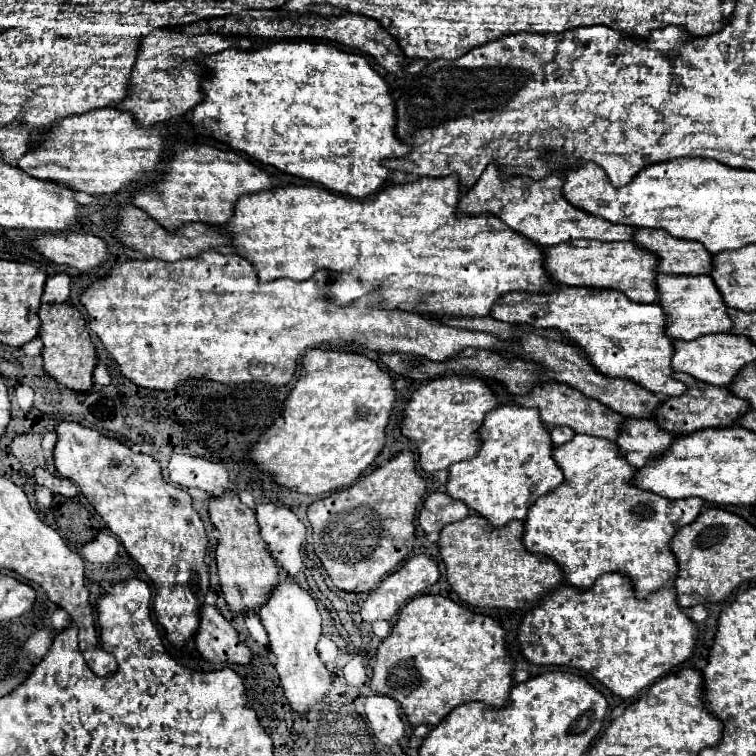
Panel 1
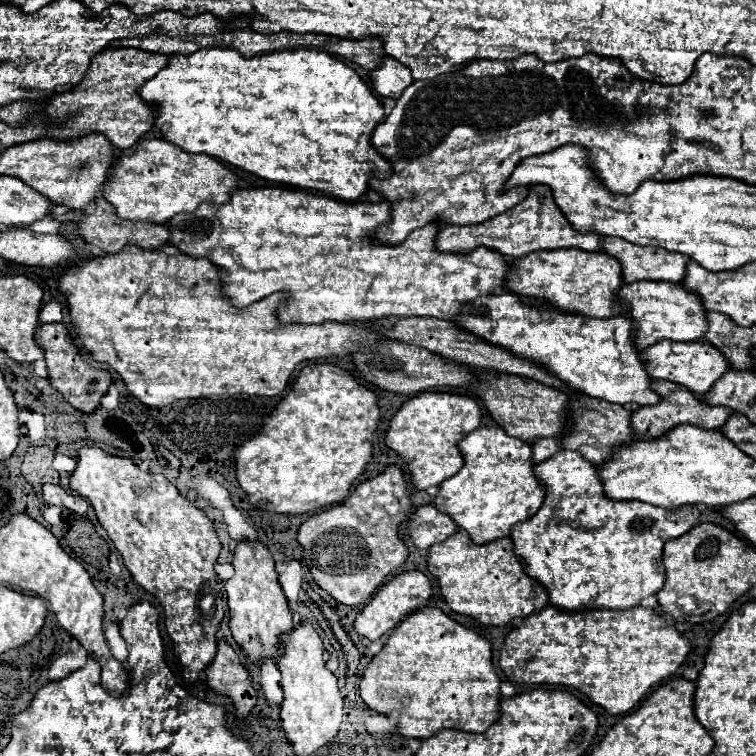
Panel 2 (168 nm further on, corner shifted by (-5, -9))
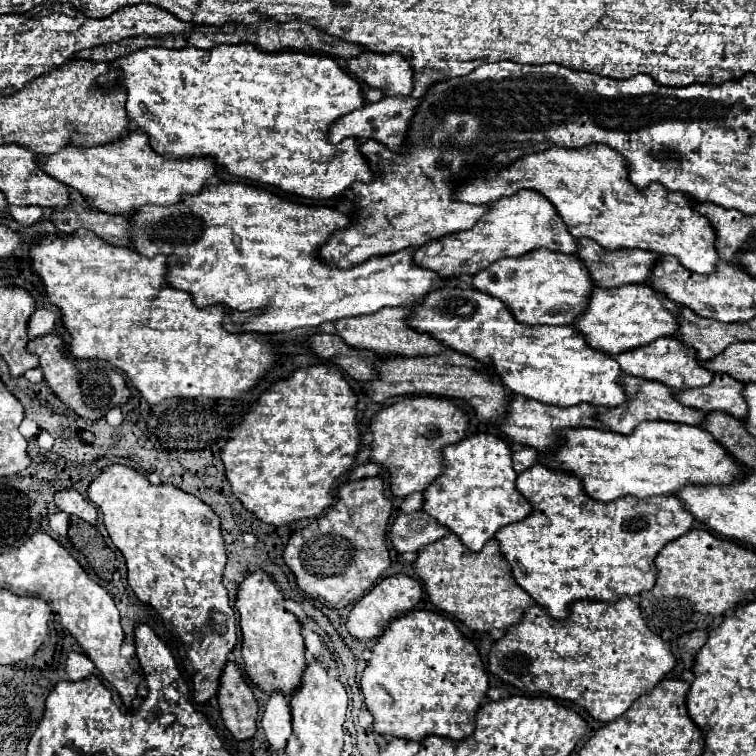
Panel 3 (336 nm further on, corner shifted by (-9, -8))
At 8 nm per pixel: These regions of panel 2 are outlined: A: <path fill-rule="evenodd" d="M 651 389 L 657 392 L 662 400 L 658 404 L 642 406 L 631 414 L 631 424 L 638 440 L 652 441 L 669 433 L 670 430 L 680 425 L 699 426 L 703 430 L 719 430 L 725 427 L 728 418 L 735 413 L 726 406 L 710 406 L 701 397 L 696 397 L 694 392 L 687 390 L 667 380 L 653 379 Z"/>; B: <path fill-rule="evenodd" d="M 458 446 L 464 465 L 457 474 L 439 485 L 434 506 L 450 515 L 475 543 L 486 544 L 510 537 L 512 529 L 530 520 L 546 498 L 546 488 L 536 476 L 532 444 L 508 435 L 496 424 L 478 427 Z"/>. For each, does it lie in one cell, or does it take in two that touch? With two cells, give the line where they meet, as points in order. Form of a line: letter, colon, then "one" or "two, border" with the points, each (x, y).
A: one
B: one

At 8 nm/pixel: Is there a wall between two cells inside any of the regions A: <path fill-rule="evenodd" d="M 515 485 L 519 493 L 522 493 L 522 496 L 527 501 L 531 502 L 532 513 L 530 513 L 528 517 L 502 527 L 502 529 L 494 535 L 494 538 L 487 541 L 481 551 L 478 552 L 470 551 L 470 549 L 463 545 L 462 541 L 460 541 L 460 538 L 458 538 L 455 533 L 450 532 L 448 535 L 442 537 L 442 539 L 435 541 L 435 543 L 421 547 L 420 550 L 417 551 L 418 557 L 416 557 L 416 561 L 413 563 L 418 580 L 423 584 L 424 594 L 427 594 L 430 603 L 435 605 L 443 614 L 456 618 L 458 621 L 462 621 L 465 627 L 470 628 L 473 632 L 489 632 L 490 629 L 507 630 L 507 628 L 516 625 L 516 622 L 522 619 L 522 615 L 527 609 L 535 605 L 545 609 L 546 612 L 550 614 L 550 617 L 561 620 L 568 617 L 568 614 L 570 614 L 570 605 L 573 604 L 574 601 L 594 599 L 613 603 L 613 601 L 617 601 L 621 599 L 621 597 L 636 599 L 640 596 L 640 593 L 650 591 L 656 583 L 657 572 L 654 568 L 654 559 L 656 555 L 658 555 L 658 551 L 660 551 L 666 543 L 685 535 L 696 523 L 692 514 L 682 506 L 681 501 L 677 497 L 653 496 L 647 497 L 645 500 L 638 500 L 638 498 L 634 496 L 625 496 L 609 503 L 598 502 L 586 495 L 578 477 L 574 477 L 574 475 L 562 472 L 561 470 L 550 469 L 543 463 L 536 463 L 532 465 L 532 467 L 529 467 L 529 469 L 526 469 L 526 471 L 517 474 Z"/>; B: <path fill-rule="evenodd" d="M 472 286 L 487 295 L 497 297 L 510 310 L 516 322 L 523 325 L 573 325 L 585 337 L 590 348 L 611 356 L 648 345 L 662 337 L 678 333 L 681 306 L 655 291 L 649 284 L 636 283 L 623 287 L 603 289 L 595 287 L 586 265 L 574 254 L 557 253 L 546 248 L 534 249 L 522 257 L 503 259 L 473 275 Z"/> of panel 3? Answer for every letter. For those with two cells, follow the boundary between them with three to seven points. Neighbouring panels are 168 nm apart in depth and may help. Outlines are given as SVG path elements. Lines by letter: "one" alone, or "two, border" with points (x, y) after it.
A: two, border (493, 539), (498, 543), (499, 552), (507, 562), (513, 580), (536, 604)
B: two, border (595, 287), (589, 293), (588, 302), (583, 313), (573, 324)

